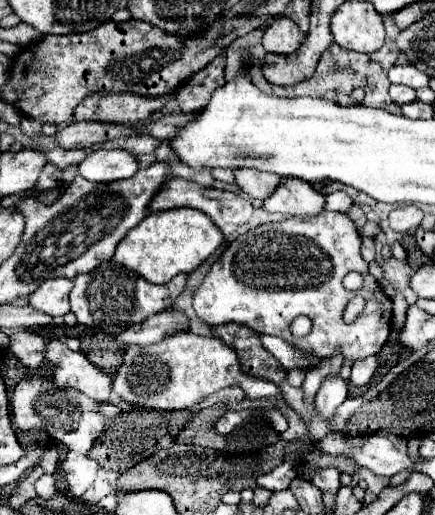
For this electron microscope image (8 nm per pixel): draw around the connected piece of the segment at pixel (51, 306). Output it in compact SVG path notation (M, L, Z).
M48 279L28 297L28 303L52 317L66 315L70 313L68 295L72 291L72 285L74 283L68 279Z

